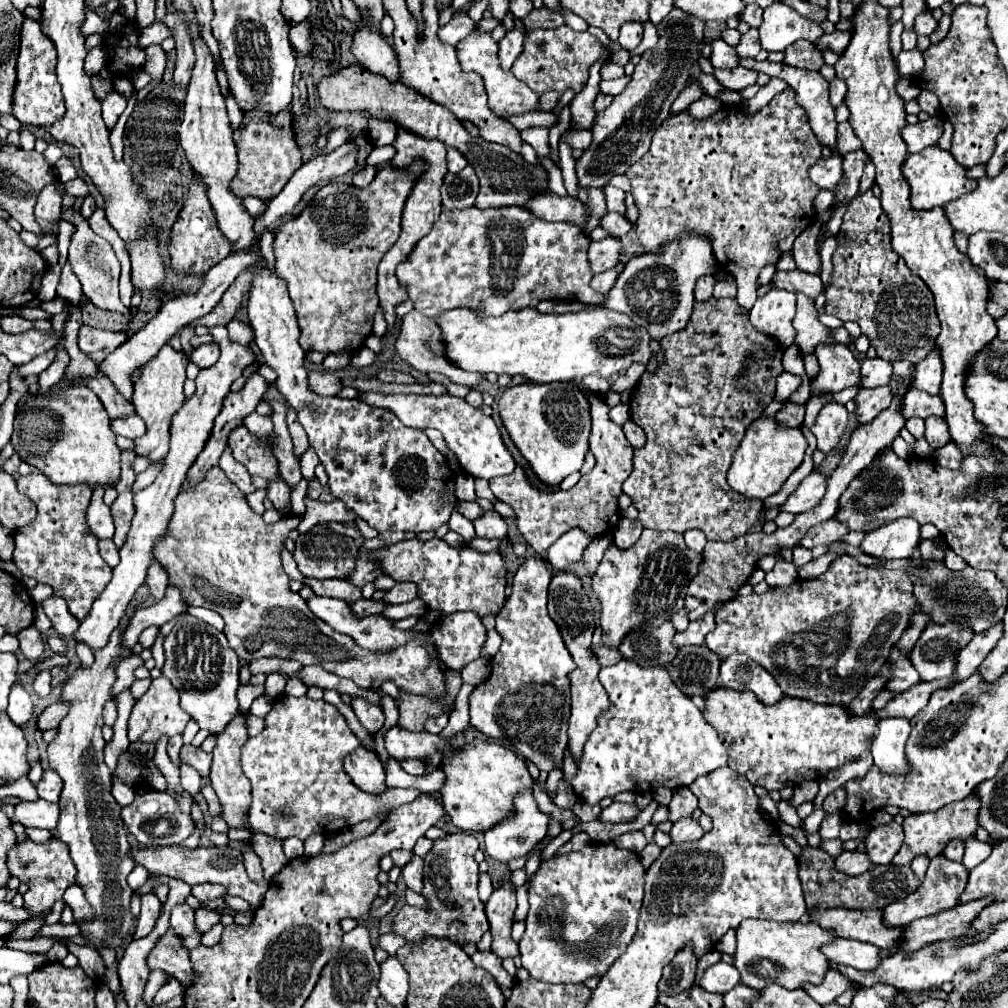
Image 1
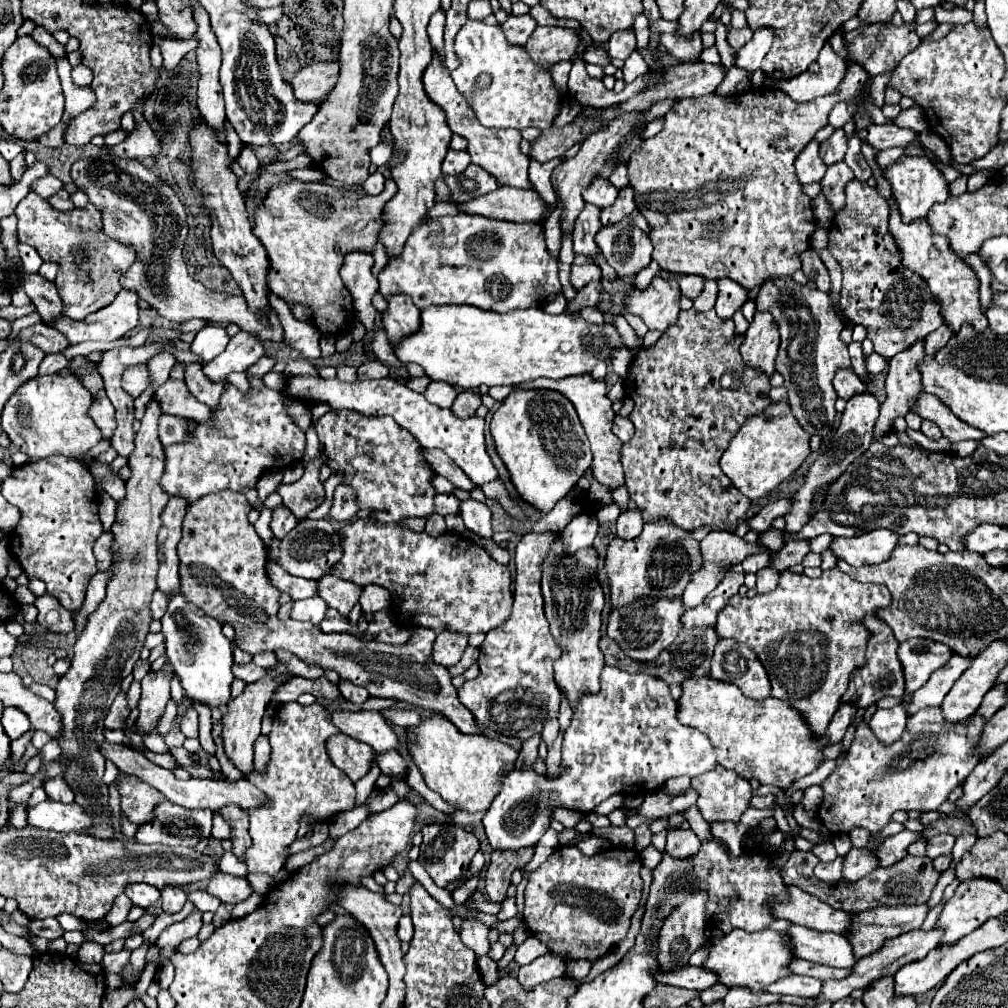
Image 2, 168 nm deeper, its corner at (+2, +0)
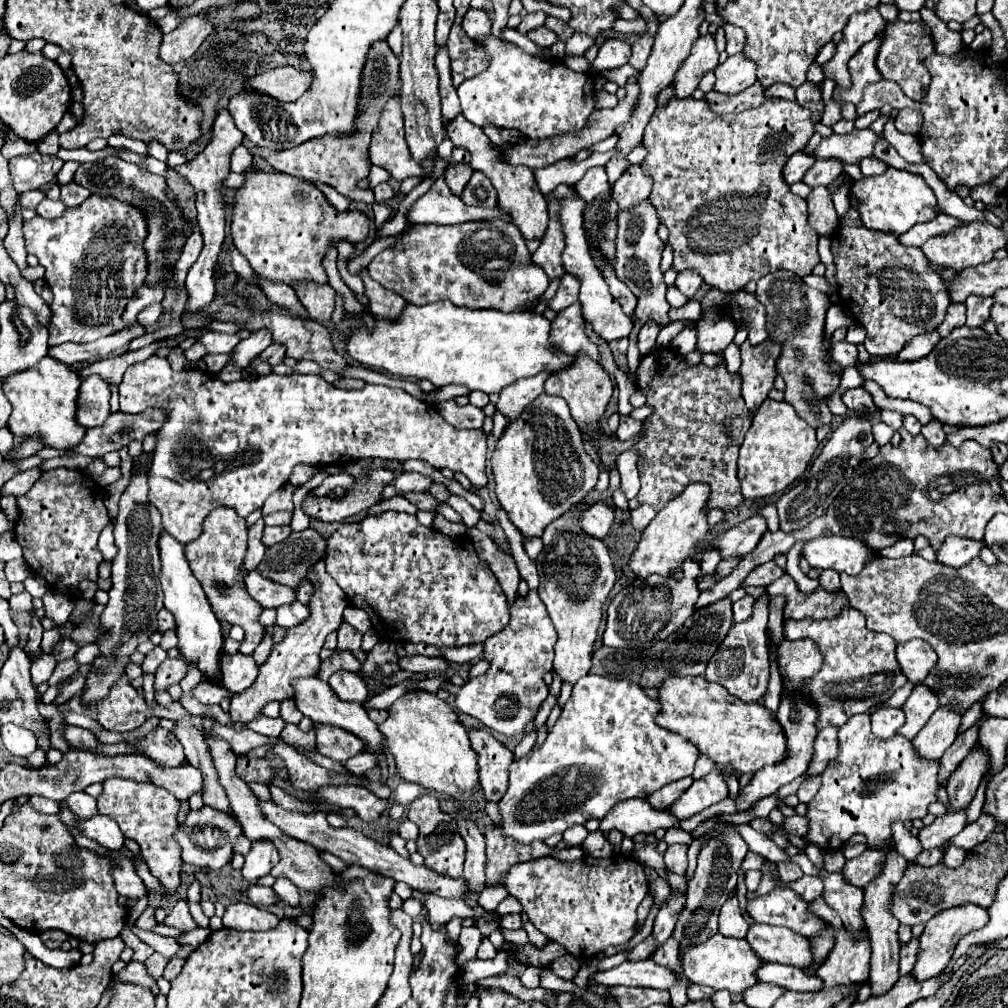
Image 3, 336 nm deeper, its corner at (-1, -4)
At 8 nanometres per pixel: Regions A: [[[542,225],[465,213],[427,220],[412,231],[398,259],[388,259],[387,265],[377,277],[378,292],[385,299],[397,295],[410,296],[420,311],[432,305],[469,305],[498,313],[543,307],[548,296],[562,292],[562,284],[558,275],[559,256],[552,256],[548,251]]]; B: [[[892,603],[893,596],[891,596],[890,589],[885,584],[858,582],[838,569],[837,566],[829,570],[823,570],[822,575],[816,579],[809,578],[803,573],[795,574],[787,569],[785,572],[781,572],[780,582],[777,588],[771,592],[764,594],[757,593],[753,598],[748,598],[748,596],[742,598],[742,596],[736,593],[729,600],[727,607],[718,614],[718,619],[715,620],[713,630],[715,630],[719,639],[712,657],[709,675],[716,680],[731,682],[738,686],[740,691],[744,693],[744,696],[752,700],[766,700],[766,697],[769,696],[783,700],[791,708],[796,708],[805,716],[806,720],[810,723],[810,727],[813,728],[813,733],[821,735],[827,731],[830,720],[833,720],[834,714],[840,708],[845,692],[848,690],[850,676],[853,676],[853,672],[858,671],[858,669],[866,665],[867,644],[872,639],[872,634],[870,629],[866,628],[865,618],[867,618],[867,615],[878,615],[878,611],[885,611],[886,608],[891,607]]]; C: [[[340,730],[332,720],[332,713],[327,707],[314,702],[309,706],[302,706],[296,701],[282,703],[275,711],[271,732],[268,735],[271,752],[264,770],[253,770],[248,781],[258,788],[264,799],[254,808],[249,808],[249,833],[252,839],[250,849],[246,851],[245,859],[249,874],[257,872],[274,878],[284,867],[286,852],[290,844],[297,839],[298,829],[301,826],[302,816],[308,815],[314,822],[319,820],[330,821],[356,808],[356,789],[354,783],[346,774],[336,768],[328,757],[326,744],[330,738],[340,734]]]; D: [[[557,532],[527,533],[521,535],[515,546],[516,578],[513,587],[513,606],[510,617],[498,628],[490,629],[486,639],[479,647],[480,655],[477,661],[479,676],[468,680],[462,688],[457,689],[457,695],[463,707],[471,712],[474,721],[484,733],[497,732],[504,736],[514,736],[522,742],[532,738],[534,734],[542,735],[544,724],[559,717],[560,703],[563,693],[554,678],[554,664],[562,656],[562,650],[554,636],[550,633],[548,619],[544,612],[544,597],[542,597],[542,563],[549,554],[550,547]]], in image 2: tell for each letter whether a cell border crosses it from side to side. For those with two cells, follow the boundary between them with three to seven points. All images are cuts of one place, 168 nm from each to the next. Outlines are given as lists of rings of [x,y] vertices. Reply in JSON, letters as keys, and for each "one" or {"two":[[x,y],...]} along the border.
{"A":"one","B":{"two":[[719,639],[731,638],[752,650],[765,670],[771,695]]},"C":"one","D":"one"}

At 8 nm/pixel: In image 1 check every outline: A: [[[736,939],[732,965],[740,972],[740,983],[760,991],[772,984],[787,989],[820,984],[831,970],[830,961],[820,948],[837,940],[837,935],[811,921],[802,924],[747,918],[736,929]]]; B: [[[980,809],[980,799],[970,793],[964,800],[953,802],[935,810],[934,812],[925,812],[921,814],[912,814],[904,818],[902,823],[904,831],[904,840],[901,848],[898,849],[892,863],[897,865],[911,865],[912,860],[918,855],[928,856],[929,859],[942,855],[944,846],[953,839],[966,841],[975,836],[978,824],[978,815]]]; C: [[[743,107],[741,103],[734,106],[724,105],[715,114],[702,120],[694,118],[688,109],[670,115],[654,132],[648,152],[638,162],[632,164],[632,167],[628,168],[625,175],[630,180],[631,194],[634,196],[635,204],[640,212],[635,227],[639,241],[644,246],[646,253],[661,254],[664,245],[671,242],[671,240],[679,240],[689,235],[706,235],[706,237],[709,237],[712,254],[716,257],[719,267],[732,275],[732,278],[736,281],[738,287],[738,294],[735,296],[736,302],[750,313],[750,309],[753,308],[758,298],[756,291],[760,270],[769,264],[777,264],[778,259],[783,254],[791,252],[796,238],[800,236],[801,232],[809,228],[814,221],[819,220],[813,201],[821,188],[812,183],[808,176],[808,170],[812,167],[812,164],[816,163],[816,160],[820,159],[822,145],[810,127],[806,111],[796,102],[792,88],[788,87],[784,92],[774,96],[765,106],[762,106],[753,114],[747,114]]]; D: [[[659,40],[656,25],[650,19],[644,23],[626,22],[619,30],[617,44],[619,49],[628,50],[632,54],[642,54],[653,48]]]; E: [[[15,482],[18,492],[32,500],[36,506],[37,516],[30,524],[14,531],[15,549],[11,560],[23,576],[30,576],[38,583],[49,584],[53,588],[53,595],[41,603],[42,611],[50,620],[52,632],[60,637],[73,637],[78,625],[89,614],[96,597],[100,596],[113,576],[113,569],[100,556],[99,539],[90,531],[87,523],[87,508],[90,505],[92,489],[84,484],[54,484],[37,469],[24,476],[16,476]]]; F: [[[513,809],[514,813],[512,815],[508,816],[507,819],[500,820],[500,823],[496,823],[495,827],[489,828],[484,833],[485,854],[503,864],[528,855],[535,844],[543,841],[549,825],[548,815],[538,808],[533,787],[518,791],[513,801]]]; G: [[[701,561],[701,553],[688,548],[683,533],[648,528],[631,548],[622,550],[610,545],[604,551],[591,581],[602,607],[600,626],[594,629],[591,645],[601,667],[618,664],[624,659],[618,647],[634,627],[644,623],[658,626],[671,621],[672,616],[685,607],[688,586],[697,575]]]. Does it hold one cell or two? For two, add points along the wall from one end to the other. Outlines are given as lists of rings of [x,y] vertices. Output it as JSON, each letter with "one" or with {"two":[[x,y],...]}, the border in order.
{"A":"one","B":"one","C":"one","D":{"two":[[642,23],[642,37],[632,51]]},"E":{"two":[[53,595],[59,595],[65,601],[66,607],[80,621]]},"F":"one","G":{"two":[[600,626],[601,639],[609,646],[617,647]]}}

